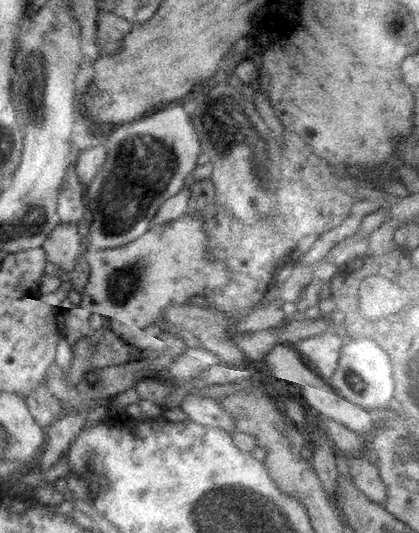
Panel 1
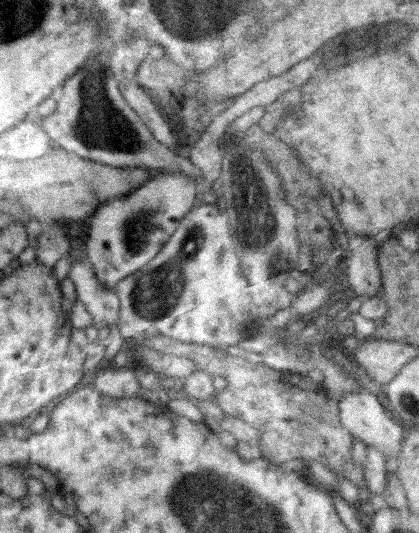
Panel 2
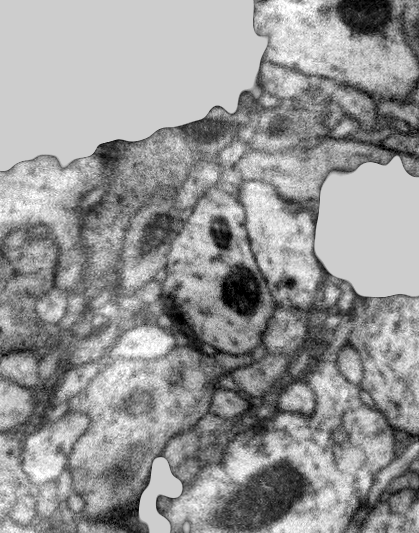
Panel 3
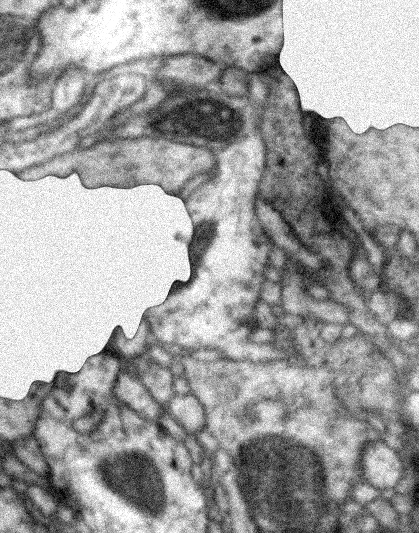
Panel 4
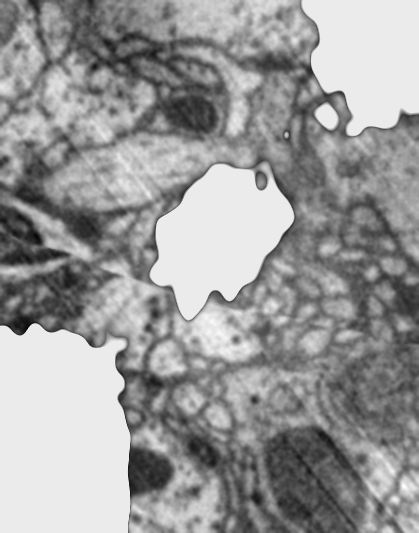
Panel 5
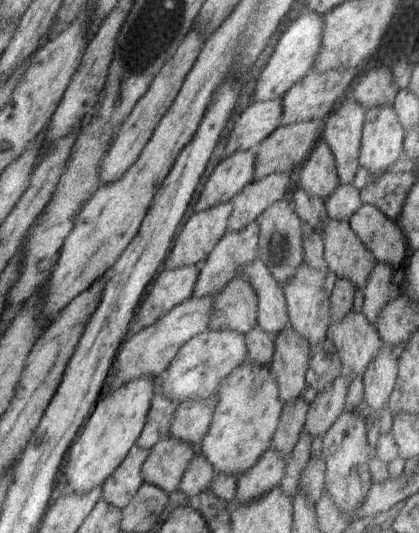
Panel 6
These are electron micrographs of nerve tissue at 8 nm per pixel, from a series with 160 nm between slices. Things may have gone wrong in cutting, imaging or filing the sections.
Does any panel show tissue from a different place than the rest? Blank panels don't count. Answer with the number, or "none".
6

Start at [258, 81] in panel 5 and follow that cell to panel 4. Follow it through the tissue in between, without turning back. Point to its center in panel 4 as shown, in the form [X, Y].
[205, 274]

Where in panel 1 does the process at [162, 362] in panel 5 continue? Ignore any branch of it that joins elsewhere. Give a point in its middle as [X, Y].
[62, 246]

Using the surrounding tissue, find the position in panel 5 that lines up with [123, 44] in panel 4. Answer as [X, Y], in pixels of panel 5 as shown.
[115, 37]

